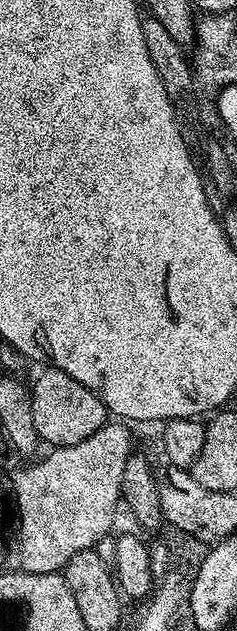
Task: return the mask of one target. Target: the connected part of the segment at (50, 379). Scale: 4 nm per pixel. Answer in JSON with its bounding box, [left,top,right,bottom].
[29,366,108,448]

